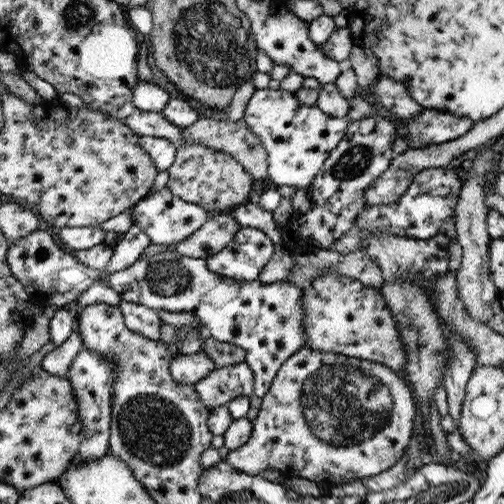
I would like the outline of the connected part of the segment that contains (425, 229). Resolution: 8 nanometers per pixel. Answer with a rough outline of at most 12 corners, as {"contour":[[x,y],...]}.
{"contour":[[424,168],[397,203],[365,207],[352,227],[398,226],[413,239],[456,240],[462,182]]}

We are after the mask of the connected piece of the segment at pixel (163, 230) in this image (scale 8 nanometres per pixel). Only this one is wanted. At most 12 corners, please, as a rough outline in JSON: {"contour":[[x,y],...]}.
{"contour":[[163,187],[131,210],[158,245],[178,243],[212,215]]}

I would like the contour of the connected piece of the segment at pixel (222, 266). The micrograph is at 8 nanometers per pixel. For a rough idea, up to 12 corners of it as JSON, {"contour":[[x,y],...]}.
{"contour":[[241,227],[205,266],[249,282],[274,245],[258,228]]}

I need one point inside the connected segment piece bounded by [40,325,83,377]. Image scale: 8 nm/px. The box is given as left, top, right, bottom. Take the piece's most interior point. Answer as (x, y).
(56, 362)

